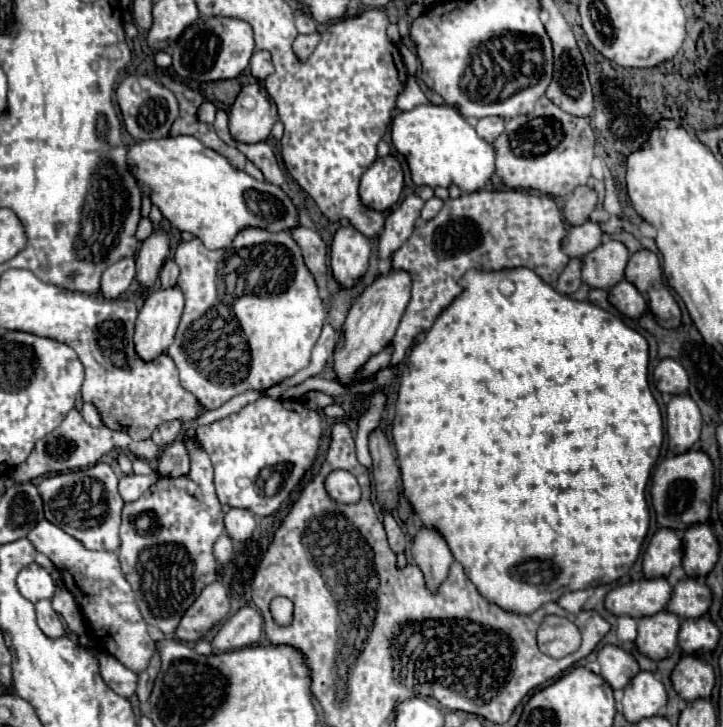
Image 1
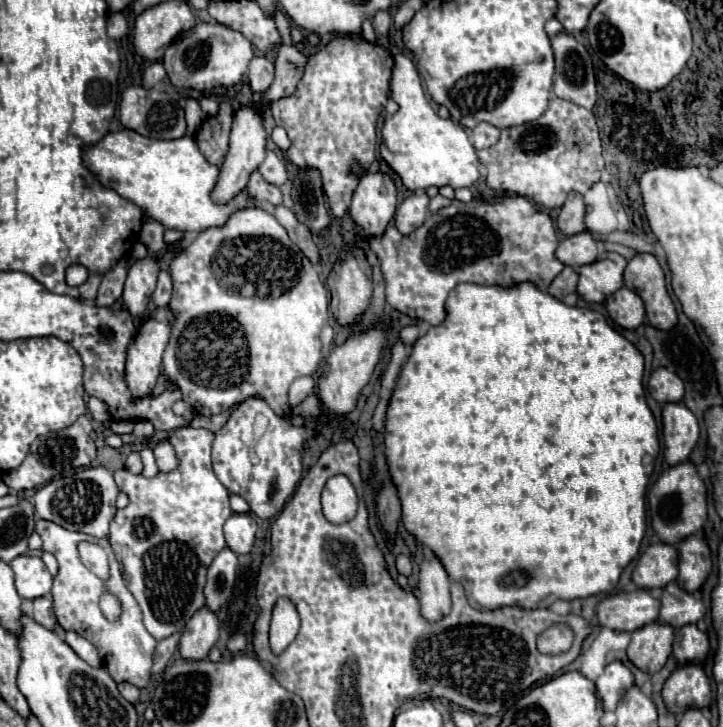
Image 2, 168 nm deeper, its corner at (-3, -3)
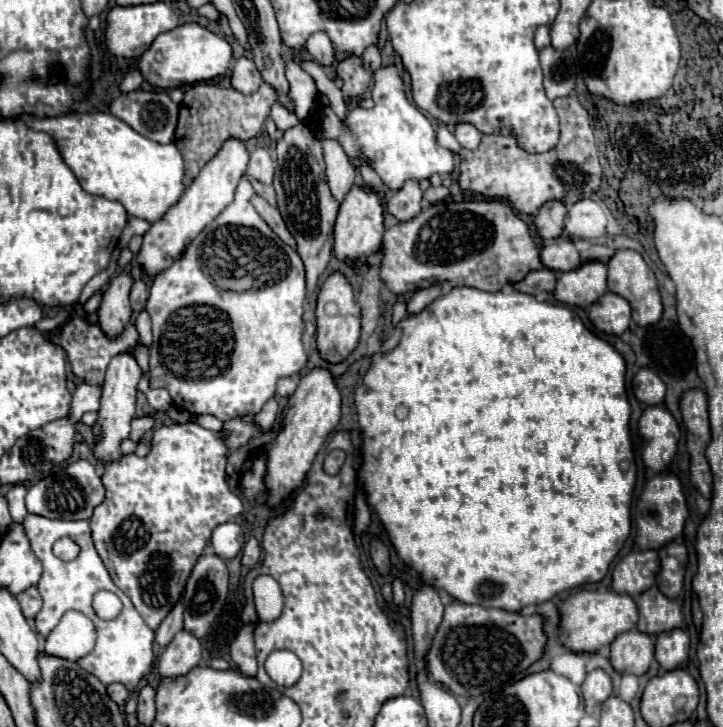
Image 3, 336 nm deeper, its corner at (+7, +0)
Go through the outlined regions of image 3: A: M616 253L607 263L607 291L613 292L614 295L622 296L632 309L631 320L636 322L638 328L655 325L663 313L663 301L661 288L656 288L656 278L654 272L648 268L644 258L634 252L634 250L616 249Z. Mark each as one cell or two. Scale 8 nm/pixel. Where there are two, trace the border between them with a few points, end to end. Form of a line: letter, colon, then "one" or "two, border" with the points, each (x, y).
A: one

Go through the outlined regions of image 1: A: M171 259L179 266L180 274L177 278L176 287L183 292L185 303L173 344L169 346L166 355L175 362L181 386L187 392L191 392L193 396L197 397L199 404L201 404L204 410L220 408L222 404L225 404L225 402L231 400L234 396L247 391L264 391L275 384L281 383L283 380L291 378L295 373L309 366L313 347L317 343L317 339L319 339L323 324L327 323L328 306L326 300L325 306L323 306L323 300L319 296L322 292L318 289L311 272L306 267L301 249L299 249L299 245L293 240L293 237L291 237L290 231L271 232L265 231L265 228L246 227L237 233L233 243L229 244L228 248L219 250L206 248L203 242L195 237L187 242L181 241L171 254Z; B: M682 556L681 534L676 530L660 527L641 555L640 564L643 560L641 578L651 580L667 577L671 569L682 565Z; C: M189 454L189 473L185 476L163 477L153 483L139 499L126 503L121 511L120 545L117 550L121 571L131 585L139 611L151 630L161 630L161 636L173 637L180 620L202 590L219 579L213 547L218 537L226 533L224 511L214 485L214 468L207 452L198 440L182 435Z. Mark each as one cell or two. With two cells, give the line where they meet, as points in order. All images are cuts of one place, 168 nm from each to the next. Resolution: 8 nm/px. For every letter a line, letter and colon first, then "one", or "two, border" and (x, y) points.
A: one
B: one
C: one

